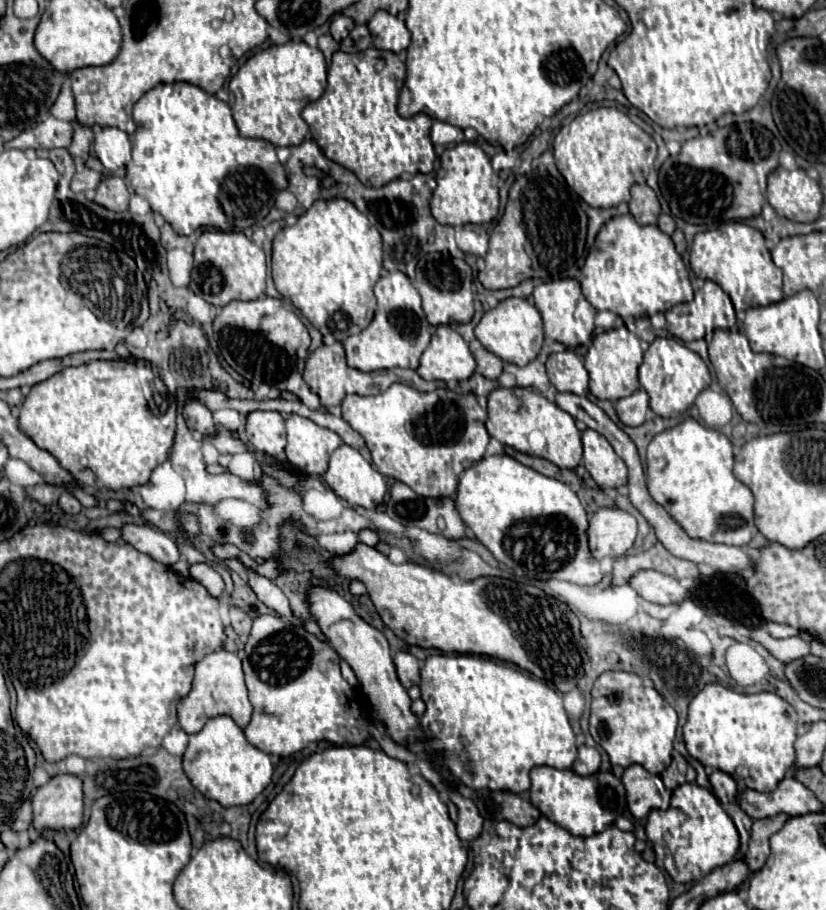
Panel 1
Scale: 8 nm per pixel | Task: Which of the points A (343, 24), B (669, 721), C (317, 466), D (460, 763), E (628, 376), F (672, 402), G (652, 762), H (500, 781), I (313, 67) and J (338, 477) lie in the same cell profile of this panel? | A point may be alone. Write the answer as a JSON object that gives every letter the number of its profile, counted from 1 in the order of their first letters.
{"A":1,"B":2,"C":3,"D":4,"E":5,"F":6,"G":2,"H":4,"I":7,"J":8}

